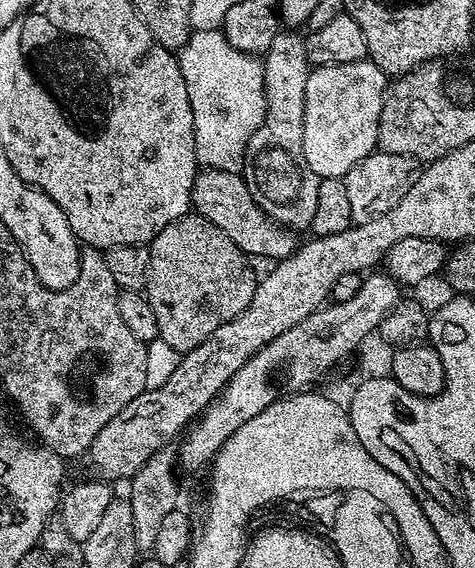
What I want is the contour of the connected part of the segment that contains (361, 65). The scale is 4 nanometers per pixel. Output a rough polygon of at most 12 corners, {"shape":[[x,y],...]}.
{"shape":[[370,58],[305,81],[303,152],[343,179],[379,146],[389,76]]}

